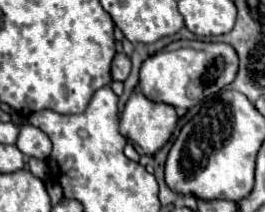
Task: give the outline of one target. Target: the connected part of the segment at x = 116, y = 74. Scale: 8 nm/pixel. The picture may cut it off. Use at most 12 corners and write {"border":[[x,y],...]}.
{"border":[[117,54],[111,68],[113,80],[125,82],[131,60]]}

